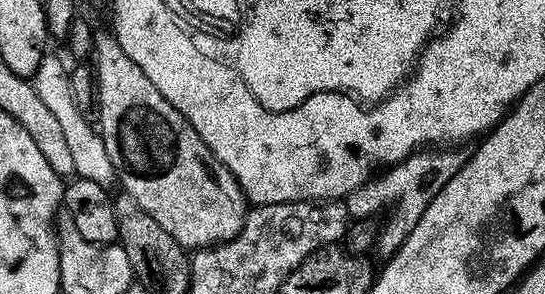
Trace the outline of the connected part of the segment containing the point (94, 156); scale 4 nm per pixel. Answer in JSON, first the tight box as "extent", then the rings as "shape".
{"extent":[32,55,116,187],"shape":[[[50,55],[43,56],[37,72],[32,76],[32,82],[36,89],[37,97],[44,102],[44,106],[52,113],[54,119],[59,122],[60,129],[64,136],[72,156],[72,163],[75,174],[82,179],[90,180],[93,183],[100,182],[101,185],[108,187],[114,183],[116,176],[111,158],[108,157],[101,134],[86,121],[87,116],[80,113],[74,105],[73,95],[67,68],[64,69],[63,63],[56,57]]]}

